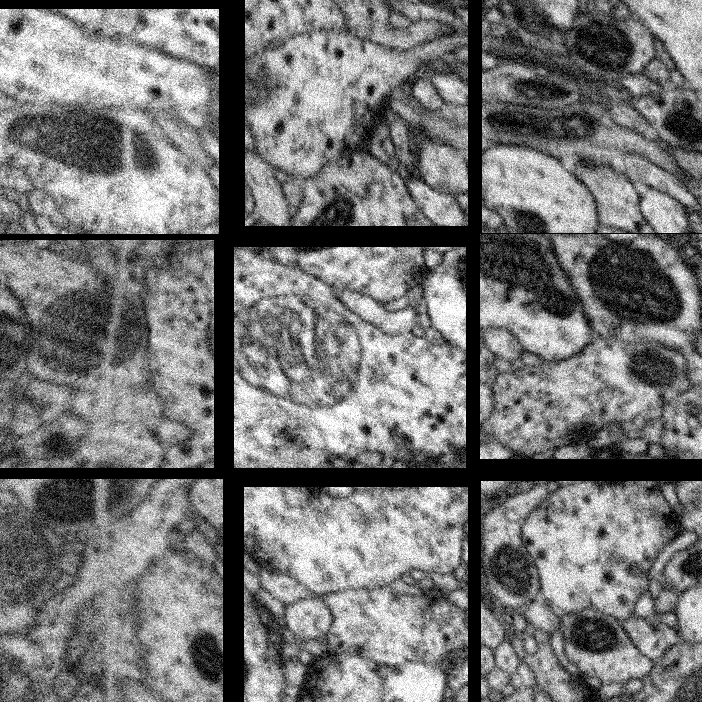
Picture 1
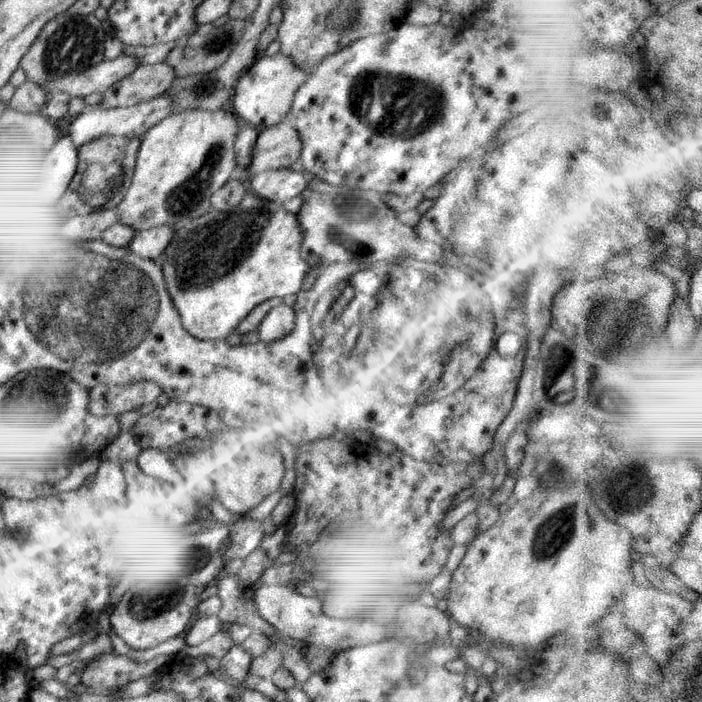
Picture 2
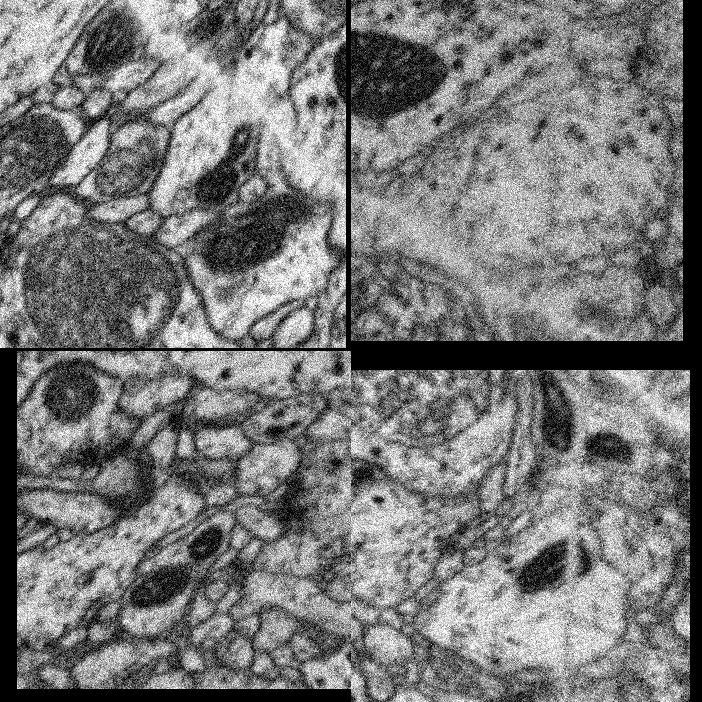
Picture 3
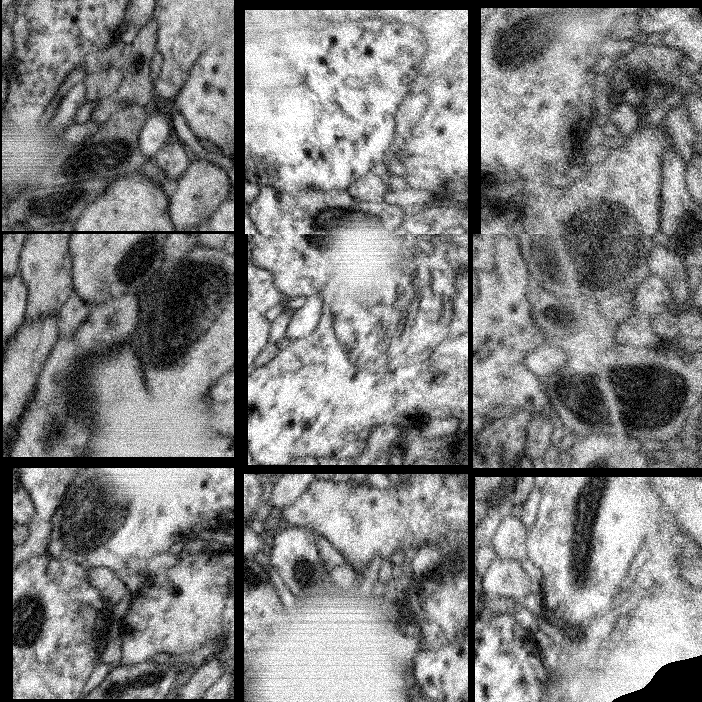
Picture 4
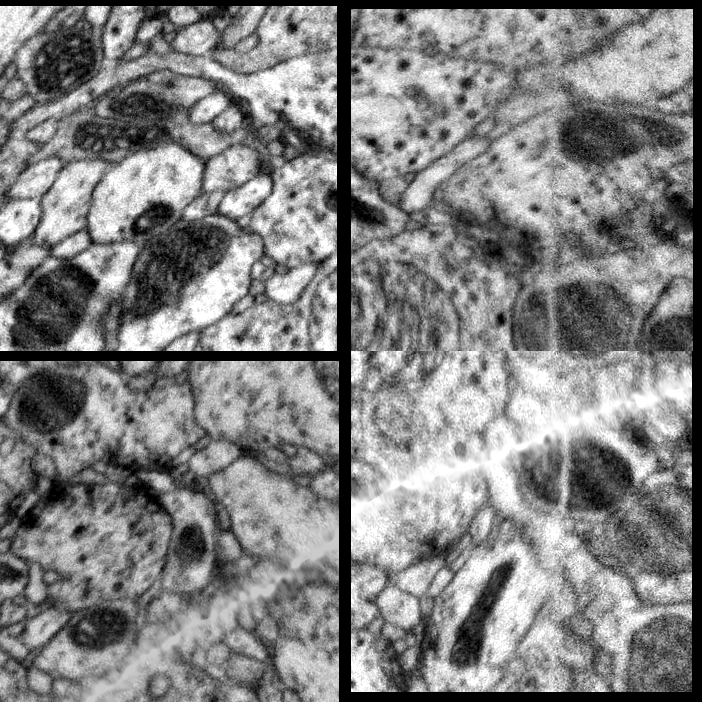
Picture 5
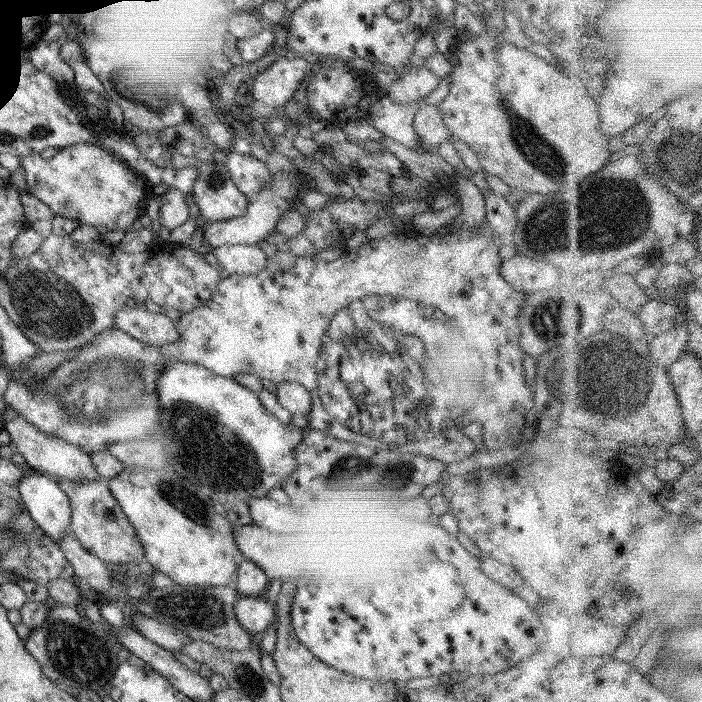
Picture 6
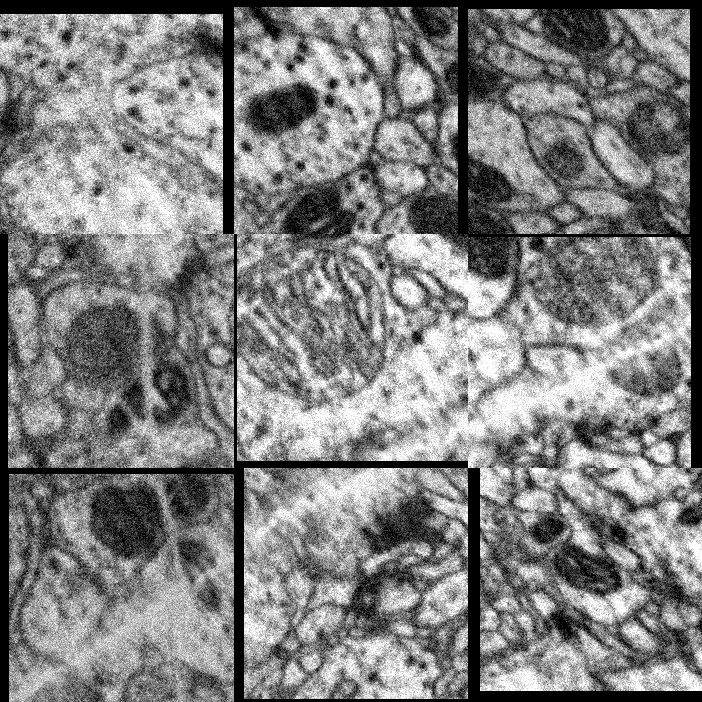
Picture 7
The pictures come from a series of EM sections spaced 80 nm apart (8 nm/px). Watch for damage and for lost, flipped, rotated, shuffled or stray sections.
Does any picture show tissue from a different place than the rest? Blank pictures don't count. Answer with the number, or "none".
none

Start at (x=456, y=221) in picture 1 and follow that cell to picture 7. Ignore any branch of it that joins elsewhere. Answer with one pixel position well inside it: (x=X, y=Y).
(x=404, y=178)

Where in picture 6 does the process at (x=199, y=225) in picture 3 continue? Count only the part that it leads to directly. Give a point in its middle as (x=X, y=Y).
(x=150, y=453)

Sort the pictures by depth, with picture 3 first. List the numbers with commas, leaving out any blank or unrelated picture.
3, 2, 7, 6, 4, 5, 1

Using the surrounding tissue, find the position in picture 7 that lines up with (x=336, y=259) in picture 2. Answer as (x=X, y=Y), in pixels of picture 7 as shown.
(x=352, y=239)

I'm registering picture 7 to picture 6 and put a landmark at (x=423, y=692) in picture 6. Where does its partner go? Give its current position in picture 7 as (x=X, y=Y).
(x=246, y=26)

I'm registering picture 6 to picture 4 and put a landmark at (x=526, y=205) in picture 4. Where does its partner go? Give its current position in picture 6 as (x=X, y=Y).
(x=550, y=440)

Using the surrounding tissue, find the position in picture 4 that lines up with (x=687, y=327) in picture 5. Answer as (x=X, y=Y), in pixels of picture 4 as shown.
(x=694, y=210)

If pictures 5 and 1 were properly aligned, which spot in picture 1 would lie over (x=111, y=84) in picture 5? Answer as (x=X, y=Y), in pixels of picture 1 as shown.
(x=551, y=70)

